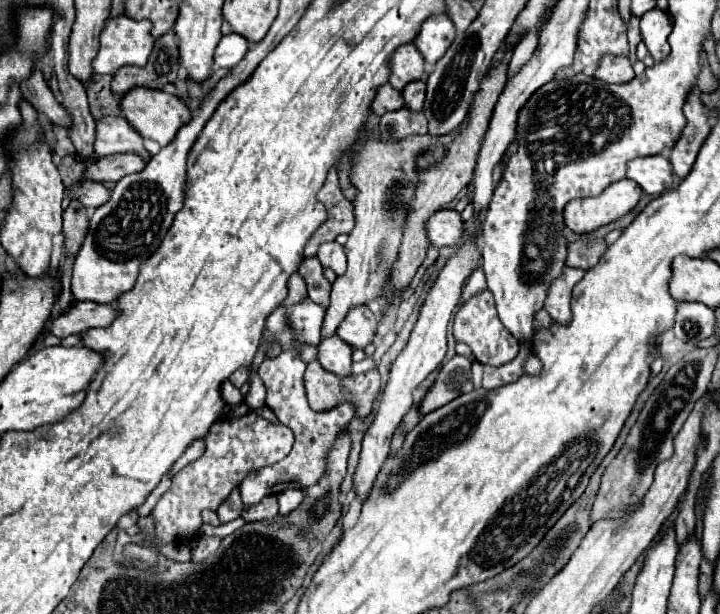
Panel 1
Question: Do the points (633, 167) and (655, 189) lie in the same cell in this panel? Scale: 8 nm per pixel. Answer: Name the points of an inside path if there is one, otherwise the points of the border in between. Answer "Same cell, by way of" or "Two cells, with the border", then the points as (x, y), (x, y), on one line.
Same cell, by way of (643, 180)

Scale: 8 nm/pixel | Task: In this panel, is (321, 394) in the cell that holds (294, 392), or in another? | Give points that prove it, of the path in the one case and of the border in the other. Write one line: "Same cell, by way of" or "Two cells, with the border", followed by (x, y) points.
Two cells, with the border (306, 366), (304, 386), (310, 408), (316, 412), (325, 412), (345, 403), (352, 403), (353, 407), (355, 407), (355, 419)

